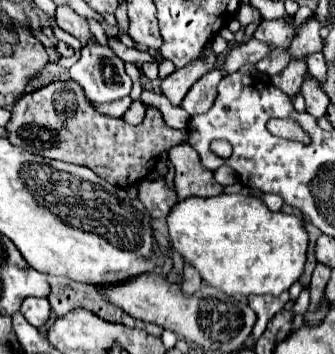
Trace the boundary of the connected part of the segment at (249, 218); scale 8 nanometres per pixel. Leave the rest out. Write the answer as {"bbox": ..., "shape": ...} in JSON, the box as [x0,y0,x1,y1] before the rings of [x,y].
{"bbox":[167,194,309,296],"shape":[[[243,194],[187,198],[173,206],[167,222],[173,248],[201,272],[201,278],[209,286],[229,296],[279,296],[303,274],[309,248],[303,218],[285,212],[271,212],[261,198]]]}

